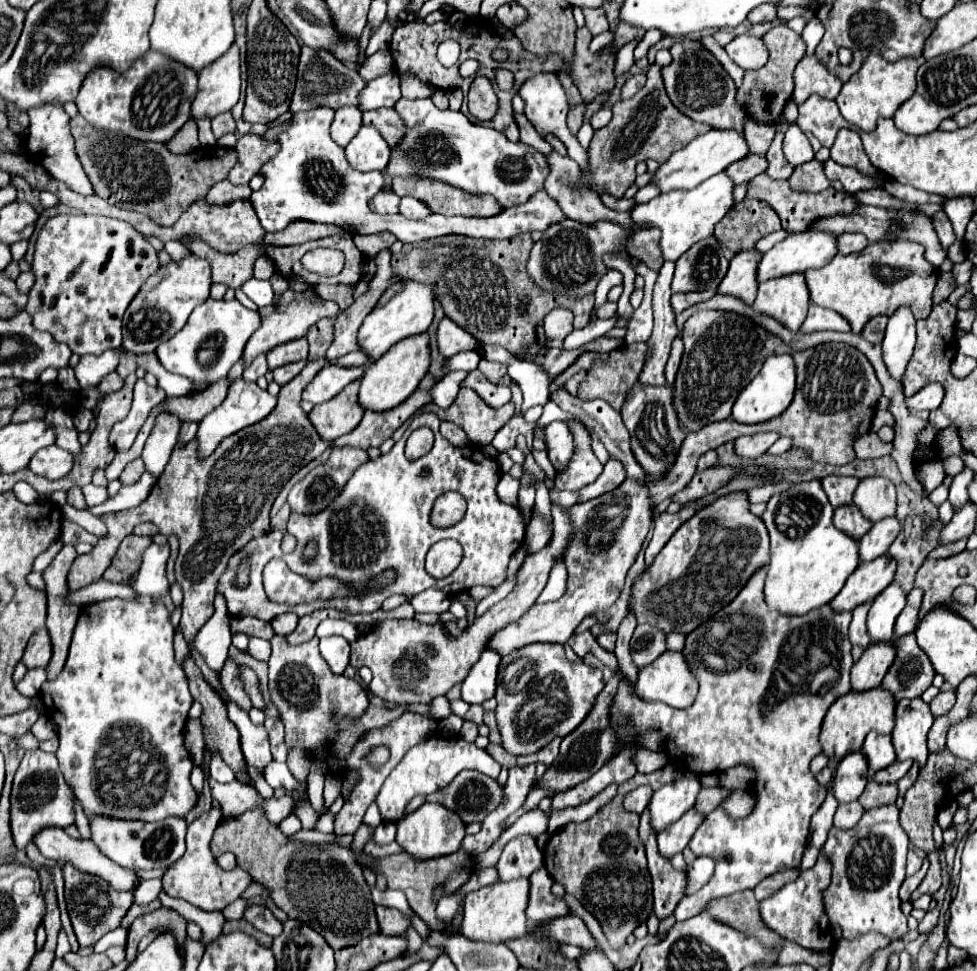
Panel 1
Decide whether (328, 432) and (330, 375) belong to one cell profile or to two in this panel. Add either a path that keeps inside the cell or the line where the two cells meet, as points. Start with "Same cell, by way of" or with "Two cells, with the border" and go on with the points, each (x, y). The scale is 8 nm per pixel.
Two cells, with the border (315, 405), (331, 401), (335, 396), (337, 396), (339, 392), (341, 392), (341, 390), (343, 390), (343, 388), (346, 388), (351, 382), (359, 380)

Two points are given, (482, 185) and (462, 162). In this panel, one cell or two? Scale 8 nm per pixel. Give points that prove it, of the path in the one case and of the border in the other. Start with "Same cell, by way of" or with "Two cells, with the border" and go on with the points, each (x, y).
Same cell, by way of (482, 164)

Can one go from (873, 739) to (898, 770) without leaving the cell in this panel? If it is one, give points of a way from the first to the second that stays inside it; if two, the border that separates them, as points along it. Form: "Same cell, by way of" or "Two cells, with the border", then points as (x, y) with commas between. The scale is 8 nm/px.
Two cells, with the border (873, 778), (876, 772), (887, 768), (887, 766), (890, 766), (894, 761), (896, 761)

